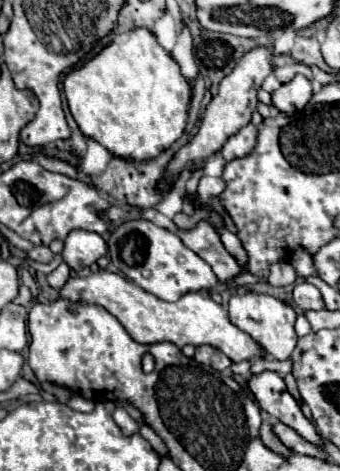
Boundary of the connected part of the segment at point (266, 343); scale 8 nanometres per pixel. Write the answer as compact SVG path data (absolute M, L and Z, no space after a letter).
M245 293L245 295L233 295L229 299L229 319L233 325L237 325L241 331L251 335L255 343L259 343L265 353L273 355L279 361L285 361L291 357L295 345L297 345L297 335L293 329L295 323L295 309L271 295L257 295L257 293Z

